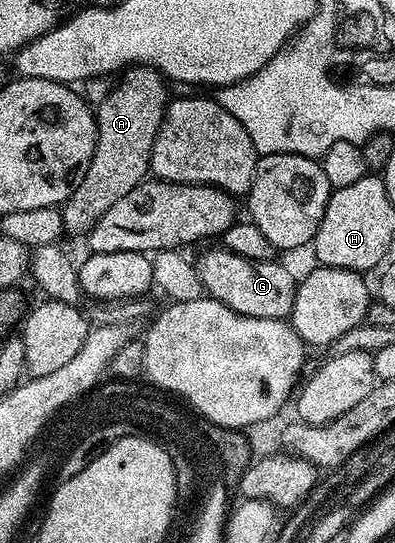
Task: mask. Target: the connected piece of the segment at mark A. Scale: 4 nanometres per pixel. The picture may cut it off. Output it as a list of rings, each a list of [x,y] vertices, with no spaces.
[[[148,63],[134,64],[122,73],[125,74],[121,82],[114,84],[103,103],[96,106],[97,142],[93,158],[83,179],[74,185],[73,194],[60,208],[64,232],[69,237],[88,235],[114,203],[119,203],[127,191],[135,191],[150,176],[151,151],[171,100],[171,89],[166,78]]]

